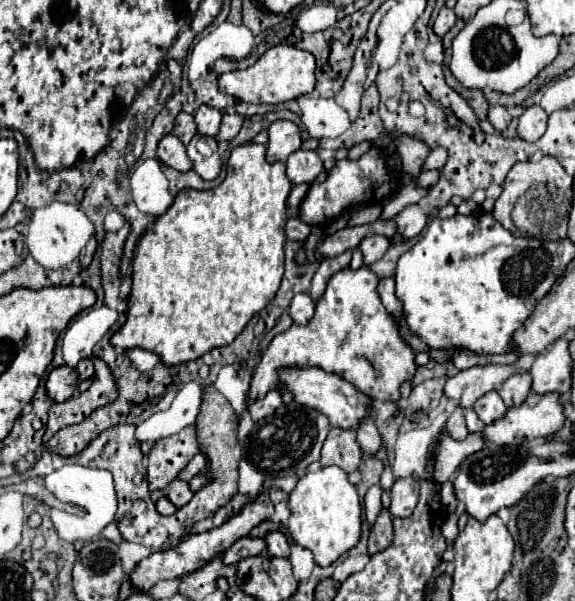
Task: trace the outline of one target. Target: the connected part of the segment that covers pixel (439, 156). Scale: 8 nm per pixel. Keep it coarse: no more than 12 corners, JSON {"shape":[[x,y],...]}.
{"shape":[[436,147],[426,157],[422,171],[444,167],[448,153]]}

